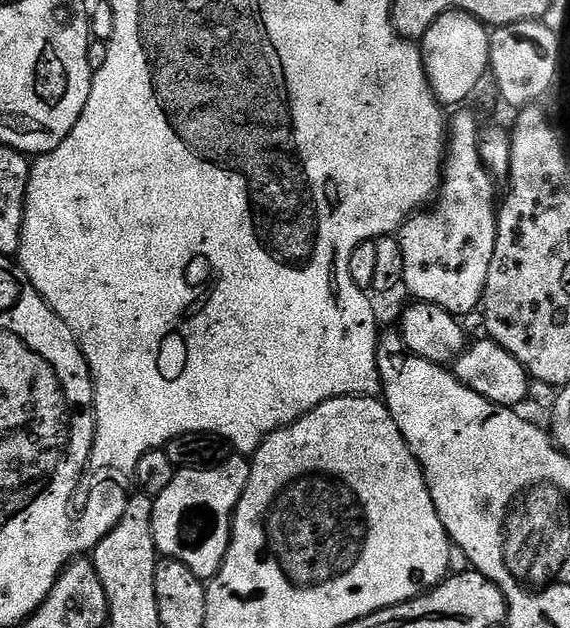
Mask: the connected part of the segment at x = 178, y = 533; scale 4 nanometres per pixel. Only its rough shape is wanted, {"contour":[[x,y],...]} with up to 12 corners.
{"contour":[[249,467],[178,469],[153,498],[158,555],[216,578]]}

